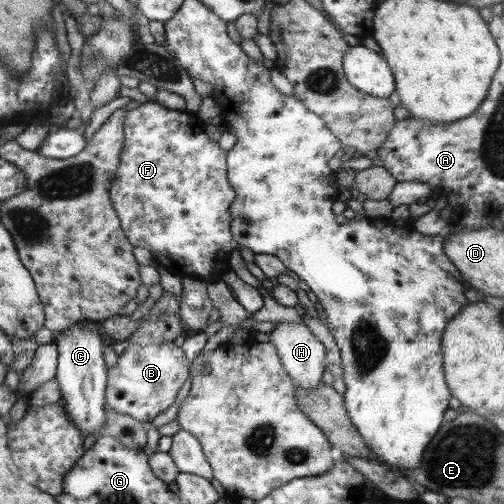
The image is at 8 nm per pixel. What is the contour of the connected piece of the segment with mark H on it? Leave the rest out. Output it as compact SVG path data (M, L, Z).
M273 322L274 328L267 333L277 356L292 384L303 391L311 391L320 386L325 371L325 347L304 323Z

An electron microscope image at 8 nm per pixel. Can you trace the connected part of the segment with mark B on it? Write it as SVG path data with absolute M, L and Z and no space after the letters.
M171 341L153 343L147 346L129 345L117 357L117 361L108 368L106 387L104 388L104 402L113 413L129 416L137 422L150 422L160 412L165 411L174 403L176 394L182 384L190 376L188 362L183 355L183 349Z

